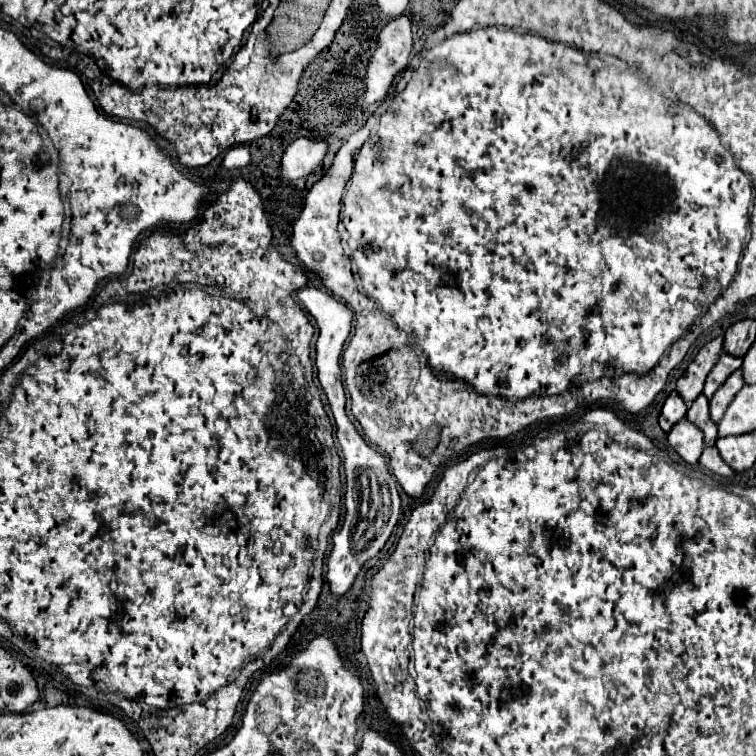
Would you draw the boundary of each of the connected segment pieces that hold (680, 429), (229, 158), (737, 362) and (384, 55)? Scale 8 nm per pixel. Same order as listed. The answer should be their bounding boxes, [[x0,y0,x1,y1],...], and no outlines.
[[668,419,704,465],[224,145,250,171],[704,353,742,399],[364,17,412,103]]

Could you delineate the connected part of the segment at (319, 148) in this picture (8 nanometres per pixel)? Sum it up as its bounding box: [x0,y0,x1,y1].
[282,137,328,179]

